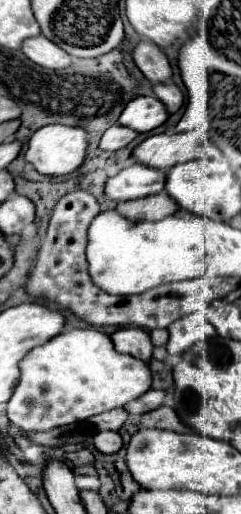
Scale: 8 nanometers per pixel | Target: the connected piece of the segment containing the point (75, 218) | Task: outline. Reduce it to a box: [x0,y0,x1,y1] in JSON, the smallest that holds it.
[26,190,216,328]

